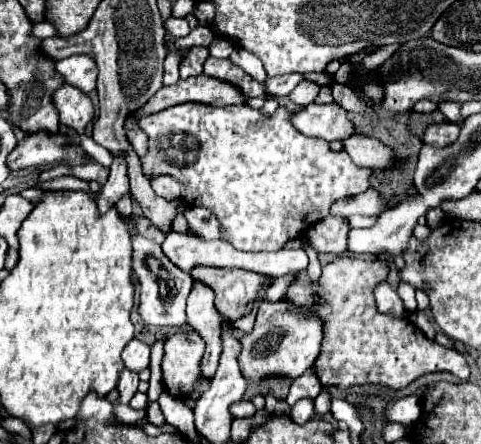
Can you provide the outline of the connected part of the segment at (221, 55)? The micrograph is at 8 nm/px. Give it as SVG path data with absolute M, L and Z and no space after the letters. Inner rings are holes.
M215 38L209 46L210 55L219 59L228 59L233 50L234 45L224 38Z

